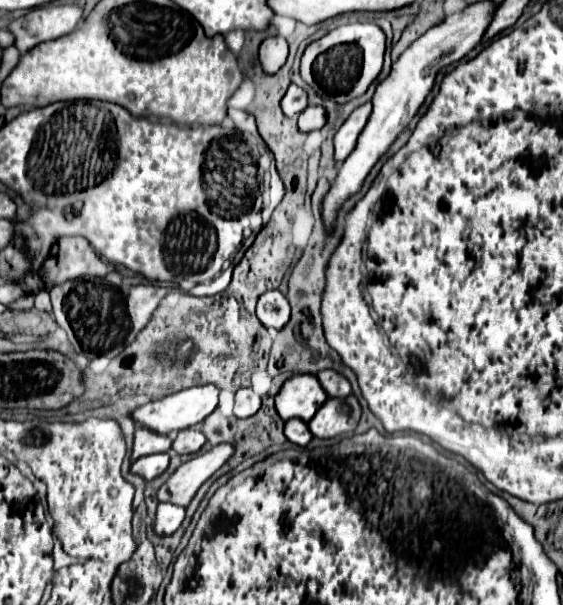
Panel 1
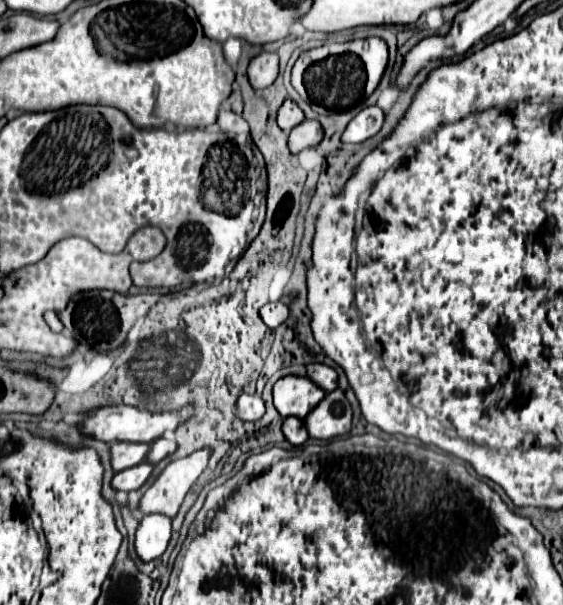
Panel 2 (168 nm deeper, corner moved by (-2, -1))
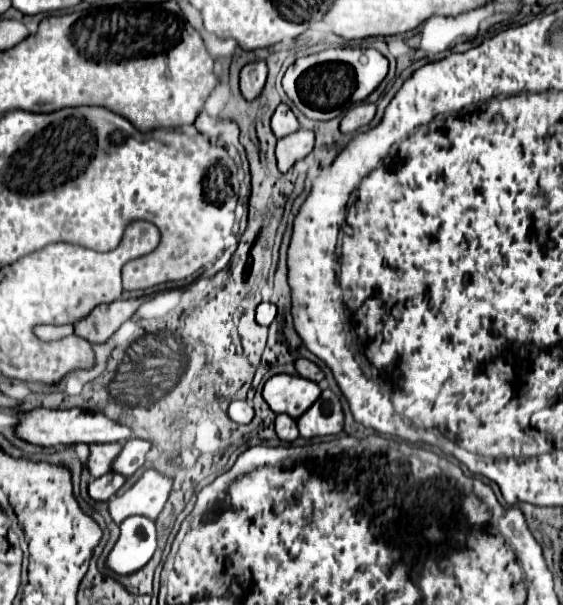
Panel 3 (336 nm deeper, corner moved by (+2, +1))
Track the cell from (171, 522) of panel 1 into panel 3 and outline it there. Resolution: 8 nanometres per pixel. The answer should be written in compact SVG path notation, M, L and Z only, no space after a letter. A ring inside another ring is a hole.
M128 517L120 523L120 539L108 555L106 565L118 575L130 575L144 567L158 549L156 523L148 517Z

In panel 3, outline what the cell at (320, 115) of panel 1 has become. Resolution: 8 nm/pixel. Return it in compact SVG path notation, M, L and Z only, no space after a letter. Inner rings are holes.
M298 129L296 133L290 133L282 139L278 139L276 145L276 159L278 159L278 169L286 173L296 161L304 159L314 147L314 133L308 129Z

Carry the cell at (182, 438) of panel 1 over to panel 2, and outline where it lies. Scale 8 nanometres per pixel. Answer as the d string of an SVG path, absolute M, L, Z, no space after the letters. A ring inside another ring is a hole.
M156 439L156 441L152 441L150 443L150 451L148 451L148 455L146 455L146 463L152 463L152 465L156 465L158 461L162 461L164 457L168 457L168 455L172 455L176 451L176 443L174 441L166 441L166 439Z

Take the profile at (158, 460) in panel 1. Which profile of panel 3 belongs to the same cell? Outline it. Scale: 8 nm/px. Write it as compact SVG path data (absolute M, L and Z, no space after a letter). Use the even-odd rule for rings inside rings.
M106 473L88 485L88 493L96 501L108 501L112 495L116 495L124 481L126 477L122 477L120 473Z

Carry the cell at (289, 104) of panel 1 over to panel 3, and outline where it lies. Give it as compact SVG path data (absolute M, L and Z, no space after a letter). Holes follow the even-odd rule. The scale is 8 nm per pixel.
M280 103L278 109L276 109L274 115L272 115L272 131L274 131L274 135L276 135L276 137L286 137L286 135L298 131L298 127L300 127L300 125L298 125L296 115L290 111L288 105Z

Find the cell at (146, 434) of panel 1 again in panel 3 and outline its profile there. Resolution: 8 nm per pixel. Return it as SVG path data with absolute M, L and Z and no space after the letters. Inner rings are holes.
M106 443L106 445L90 445L88 469L94 477L102 477L112 471L114 457L122 451L122 443Z

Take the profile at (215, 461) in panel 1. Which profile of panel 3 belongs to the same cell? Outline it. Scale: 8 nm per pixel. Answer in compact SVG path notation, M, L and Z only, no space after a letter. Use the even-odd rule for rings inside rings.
M156 469L144 471L144 475L136 481L132 489L108 501L112 519L116 523L122 523L130 515L144 515L148 519L156 519L170 497L172 485L174 479L170 475L164 475Z

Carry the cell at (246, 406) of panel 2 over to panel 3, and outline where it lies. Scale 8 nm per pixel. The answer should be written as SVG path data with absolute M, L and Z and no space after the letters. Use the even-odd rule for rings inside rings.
M232 401L230 409L228 409L228 415L236 423L250 423L252 417L254 417L254 409L248 401Z

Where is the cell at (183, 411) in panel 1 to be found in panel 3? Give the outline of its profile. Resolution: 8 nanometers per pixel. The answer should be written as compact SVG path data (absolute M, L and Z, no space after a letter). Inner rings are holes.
M32 409L28 413L20 413L20 423L16 427L18 437L44 447L56 445L76 445L76 443L118 443L128 441L132 437L132 429L126 425L106 417L102 411L88 409Z

